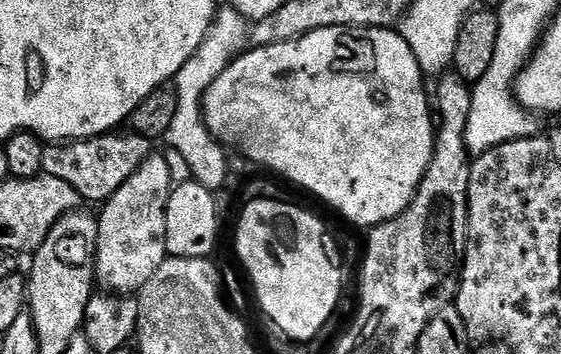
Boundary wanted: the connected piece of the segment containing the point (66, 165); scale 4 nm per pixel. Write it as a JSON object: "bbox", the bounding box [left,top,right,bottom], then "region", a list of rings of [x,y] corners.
{"bbox":[42,134,153,202],"region":[[[105,134],[94,136],[90,140],[74,140],[71,142],[56,142],[45,147],[42,166],[43,175],[62,178],[62,182],[67,182],[78,190],[81,201],[97,200],[103,202],[126,182],[146,162],[148,156],[153,155],[153,141],[144,136],[127,134],[128,136],[116,136],[120,134]]]}

